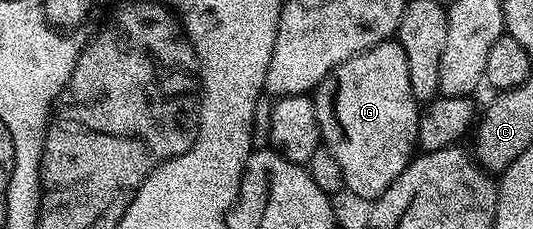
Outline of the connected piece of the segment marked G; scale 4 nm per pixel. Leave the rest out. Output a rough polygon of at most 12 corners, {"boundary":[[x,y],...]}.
{"boundary":[[385,40],[315,89],[345,189],[375,201],[418,148],[422,108]]}

